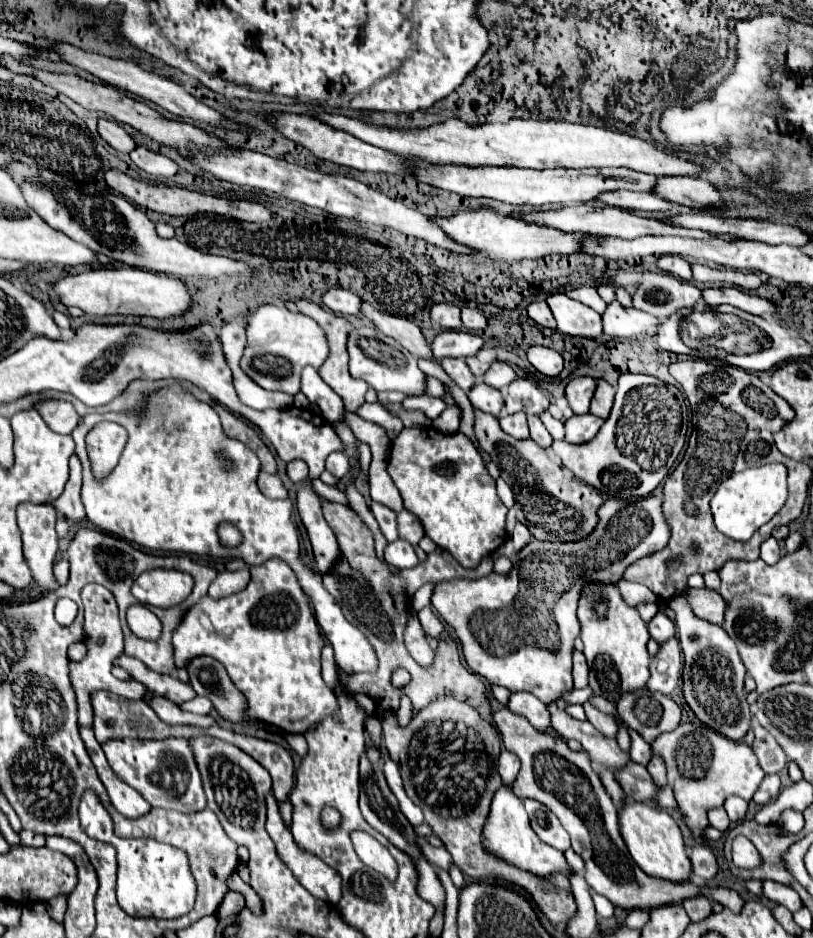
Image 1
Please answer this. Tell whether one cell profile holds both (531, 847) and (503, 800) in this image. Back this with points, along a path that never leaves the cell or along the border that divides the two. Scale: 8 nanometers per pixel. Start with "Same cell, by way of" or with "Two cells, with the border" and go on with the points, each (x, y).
Same cell, by way of (518, 823)

